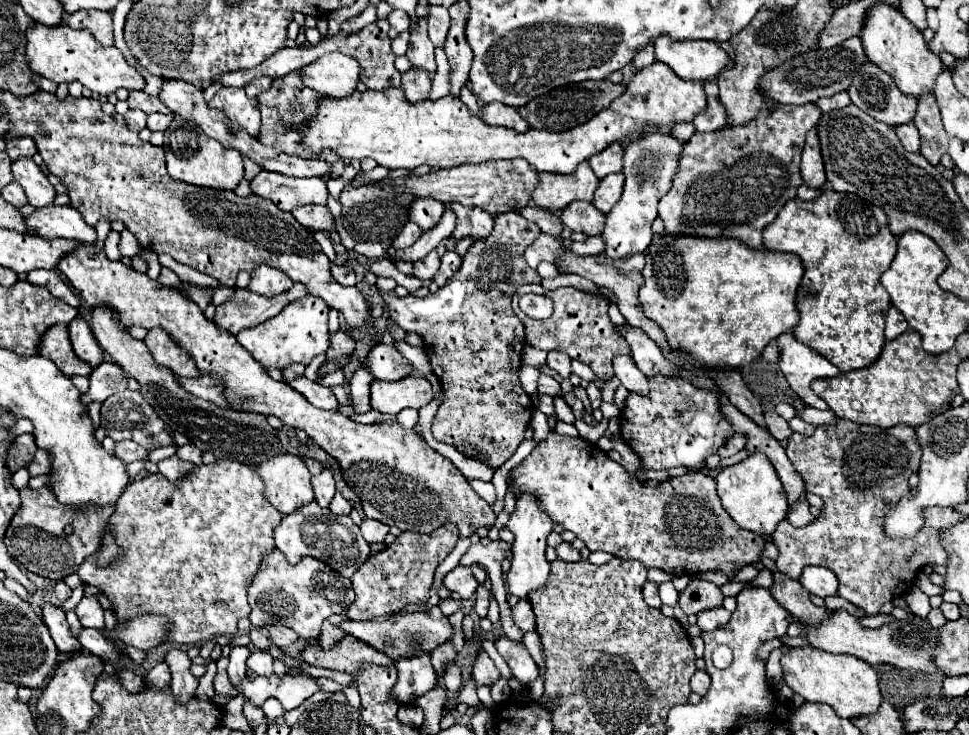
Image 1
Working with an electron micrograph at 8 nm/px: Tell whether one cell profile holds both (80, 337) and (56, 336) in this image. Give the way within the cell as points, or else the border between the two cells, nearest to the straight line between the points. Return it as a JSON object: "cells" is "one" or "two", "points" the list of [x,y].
{"cells":"two","points":[[68,324],[68,334],[73,353],[81,361],[91,366],[92,370]]}

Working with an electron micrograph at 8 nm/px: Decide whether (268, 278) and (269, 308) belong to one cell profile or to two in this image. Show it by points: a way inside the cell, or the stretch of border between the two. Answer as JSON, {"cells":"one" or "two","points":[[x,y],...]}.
{"cells":"two","points":[[247,289],[263,297],[275,298],[277,295],[286,294],[294,284]]}

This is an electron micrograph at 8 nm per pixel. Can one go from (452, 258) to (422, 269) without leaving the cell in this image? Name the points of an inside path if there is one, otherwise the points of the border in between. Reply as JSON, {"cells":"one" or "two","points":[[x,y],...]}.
{"cells":"two","points":[[433,280],[435,273],[439,271],[440,256]]}

